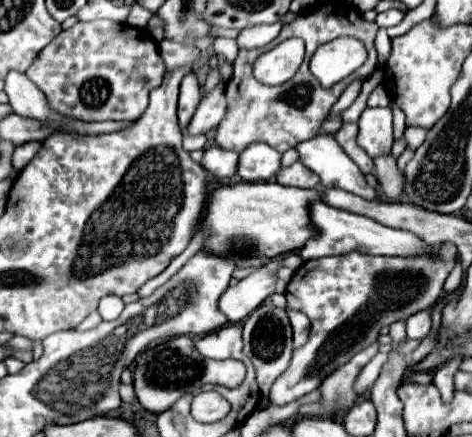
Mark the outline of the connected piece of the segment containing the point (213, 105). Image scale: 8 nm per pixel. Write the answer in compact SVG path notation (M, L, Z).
M219 84L216 89L208 91L202 97L202 101L200 101L190 125L188 125L188 133L190 135L206 133L206 131L214 129L224 119L226 109L228 109L224 90L224 84Z

